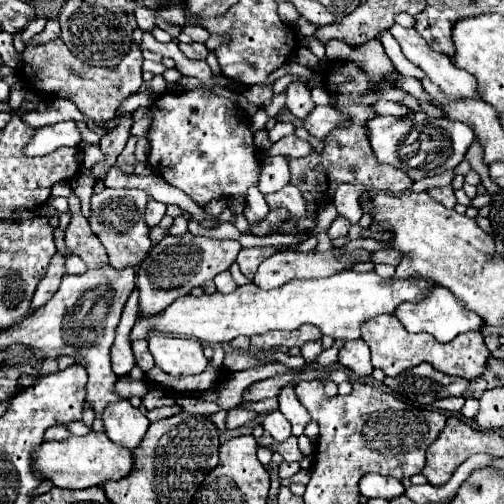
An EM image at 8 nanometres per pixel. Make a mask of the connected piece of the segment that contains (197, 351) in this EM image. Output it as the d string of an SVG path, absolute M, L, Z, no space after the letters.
M150 336L148 346L150 354L156 360L156 366L172 376L200 374L208 364L208 358L202 354L200 342L192 338Z

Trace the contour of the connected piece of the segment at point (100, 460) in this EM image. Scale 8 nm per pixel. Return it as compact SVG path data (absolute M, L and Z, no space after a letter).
M88 432L86 436L68 436L66 440L42 442L38 452L34 452L36 470L52 480L60 488L90 488L102 486L108 480L120 480L128 476L134 468L132 450L120 444L114 444L106 432Z

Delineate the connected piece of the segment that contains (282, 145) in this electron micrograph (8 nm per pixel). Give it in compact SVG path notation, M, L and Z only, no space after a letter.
M286 136L282 140L278 140L276 144L272 144L272 148L268 150L270 156L276 156L276 154L282 154L282 156L288 156L288 158L304 158L312 152L312 146L296 136Z

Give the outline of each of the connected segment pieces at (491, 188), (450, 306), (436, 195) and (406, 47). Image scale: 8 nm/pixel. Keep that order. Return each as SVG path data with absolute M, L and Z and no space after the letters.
M475 139L472 146L468 148L466 158L468 158L468 162L470 162L472 170L476 170L476 172L480 174L480 180L482 180L482 184L486 186L488 194L494 194L494 192L498 190L498 186L490 180L490 176L488 176L488 166L486 166L486 164L482 164L482 148L480 148L478 140Z
M434 286L432 292L422 302L406 302L398 306L394 316L398 316L398 320L404 324L408 332L428 332L438 342L450 342L458 334L464 334L468 330L480 330L480 326L484 324L484 320L478 314L464 310L464 306L456 300L456 296L442 286Z
M442 186L442 188L428 188L426 190L434 200L444 204L446 208L454 208L456 198L454 198L454 188L452 186Z
M392 26L392 36L402 46L402 54L420 66L424 74L442 88L446 96L452 98L478 98L476 94L476 80L466 70L456 68L448 56L432 50L426 40L414 30L404 26Z

